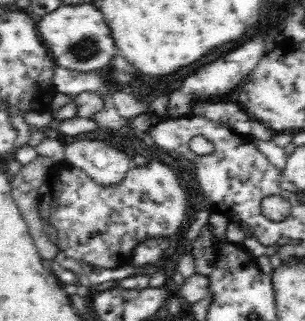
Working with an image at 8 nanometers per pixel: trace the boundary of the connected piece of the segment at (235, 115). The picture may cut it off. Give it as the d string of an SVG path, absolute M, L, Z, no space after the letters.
M200 102L193 105L192 113L204 115L206 119L226 124L238 134L250 134L252 116L236 102Z

